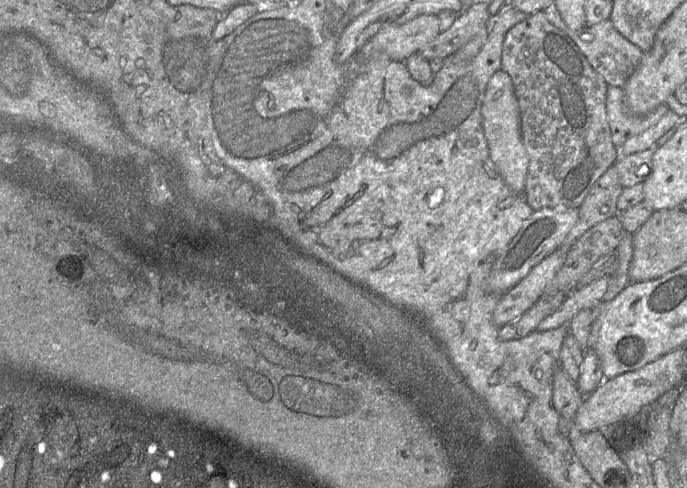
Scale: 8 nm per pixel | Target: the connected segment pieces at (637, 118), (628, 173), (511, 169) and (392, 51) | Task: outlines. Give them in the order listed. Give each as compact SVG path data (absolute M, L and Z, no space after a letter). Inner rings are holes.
M608 85L606 111L612 142L621 148L628 139L656 125L669 111L669 107L663 103L647 114L636 115L624 103L623 88Z
M655 148L620 156L615 162L620 183L624 188L643 183L653 170Z
M502 67L488 82L481 113L491 160L510 189L514 193L524 195L529 157L521 137L521 113L513 81Z
M421 14L403 24L381 28L358 51L363 56L382 52L390 59L405 61L441 33L438 14Z

